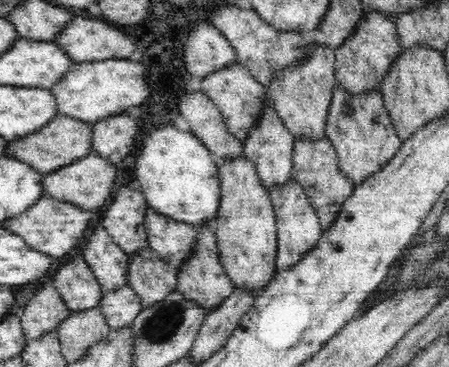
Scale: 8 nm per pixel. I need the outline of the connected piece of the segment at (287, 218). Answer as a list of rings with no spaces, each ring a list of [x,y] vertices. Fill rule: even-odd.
[[[294,176],[281,185],[270,187],[269,195],[277,218],[278,250],[276,266],[277,270],[280,270],[296,264],[302,258],[302,255],[305,255],[306,251],[317,244],[323,230],[309,196]]]

